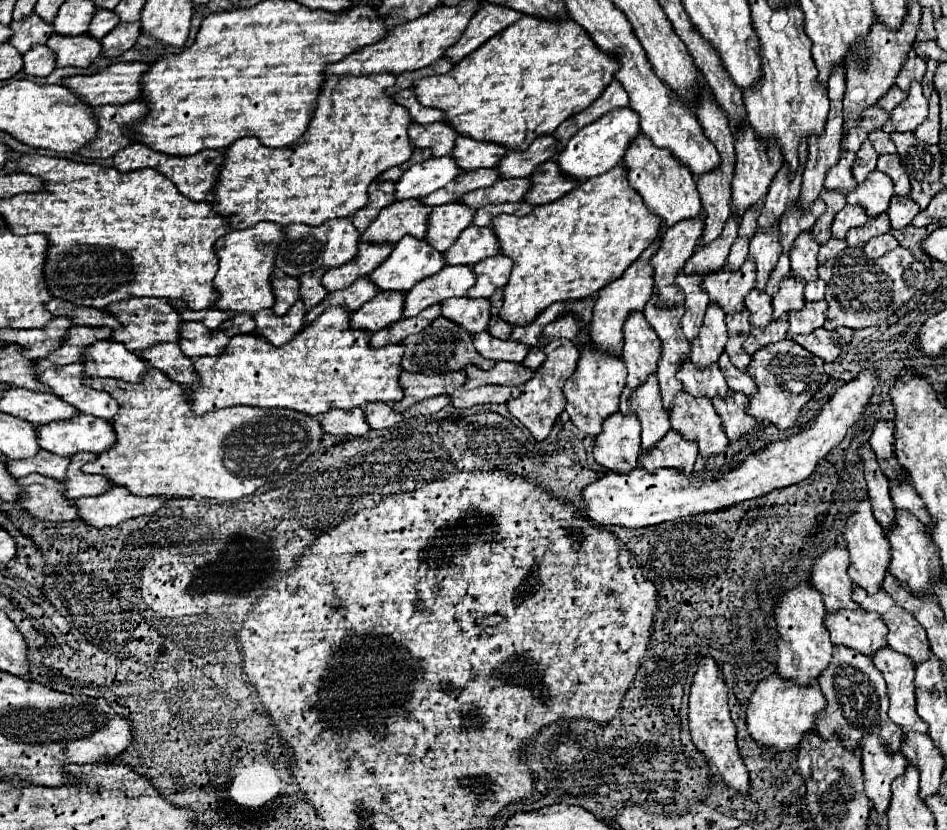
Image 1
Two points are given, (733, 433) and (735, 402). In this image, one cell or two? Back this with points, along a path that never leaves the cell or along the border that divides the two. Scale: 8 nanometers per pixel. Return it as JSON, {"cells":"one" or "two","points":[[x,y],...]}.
{"cells":"one","points":[[738,416]]}

